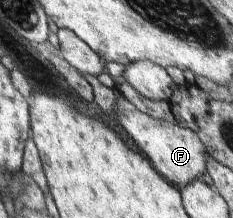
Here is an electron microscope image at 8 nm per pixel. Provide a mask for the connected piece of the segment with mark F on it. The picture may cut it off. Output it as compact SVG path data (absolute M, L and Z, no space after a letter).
M118 97L118 101L115 99L113 108L117 113L119 124L140 147L140 151L147 157L152 167L159 171L160 175L164 175L170 183L176 183L177 187L184 187L184 185L192 183L194 179L201 179L202 173L206 171L209 153L196 132L189 128L179 127L176 122L168 123L167 120L151 117L146 112L139 111L124 97Z

